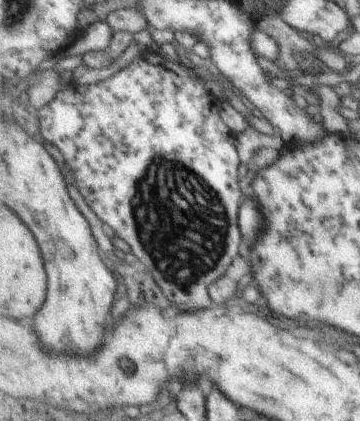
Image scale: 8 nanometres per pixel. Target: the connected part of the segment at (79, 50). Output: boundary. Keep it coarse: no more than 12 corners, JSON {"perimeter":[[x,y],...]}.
{"perimeter":[[95,21],[75,41],[49,56],[51,63],[109,48],[114,28]]}

